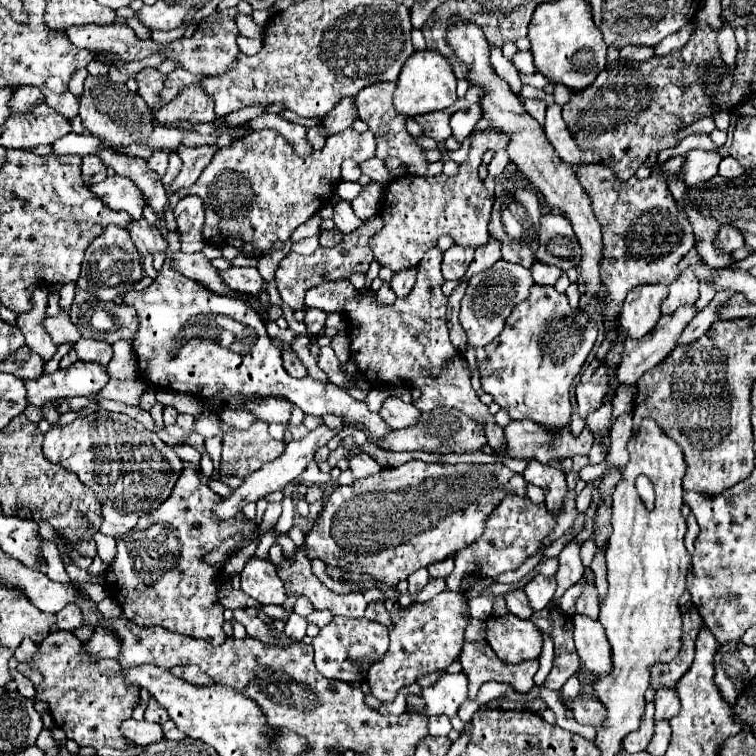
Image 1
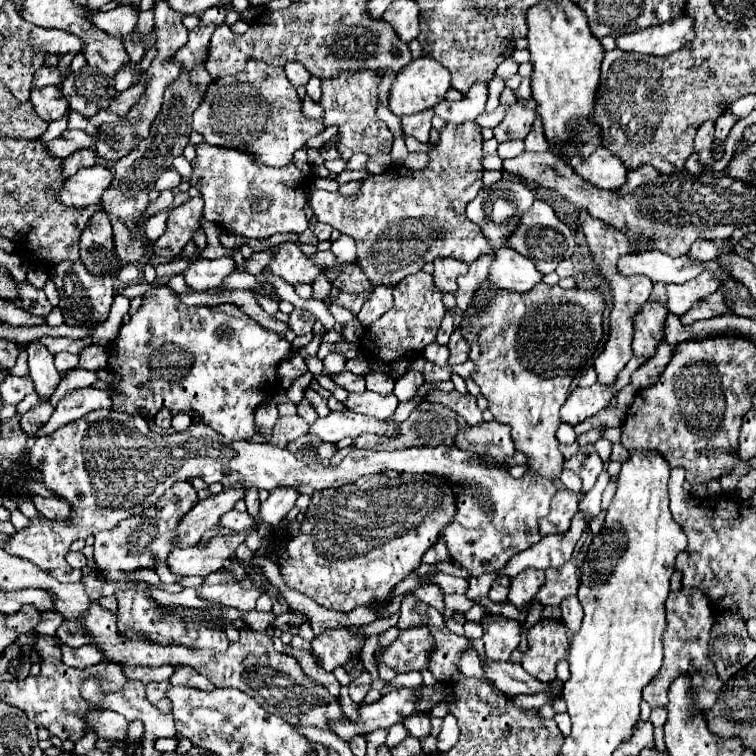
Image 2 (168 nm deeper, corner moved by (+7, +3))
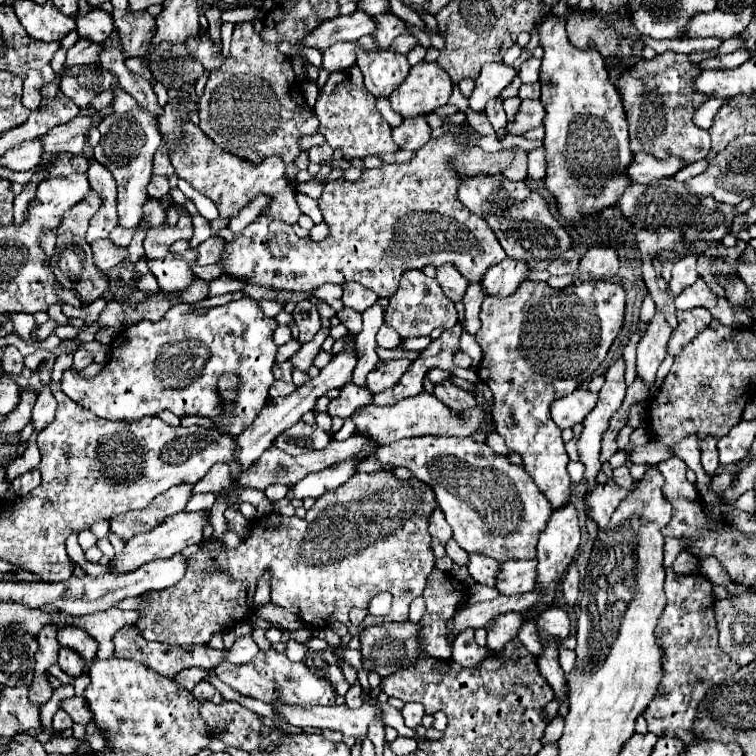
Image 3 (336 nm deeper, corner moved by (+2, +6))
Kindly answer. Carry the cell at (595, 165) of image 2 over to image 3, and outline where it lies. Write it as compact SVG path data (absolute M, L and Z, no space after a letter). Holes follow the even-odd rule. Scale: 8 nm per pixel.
M637 153L633 155L633 161L627 165L627 177L635 183L651 183L661 177L675 175L681 167L685 167L679 159L655 159L649 153Z

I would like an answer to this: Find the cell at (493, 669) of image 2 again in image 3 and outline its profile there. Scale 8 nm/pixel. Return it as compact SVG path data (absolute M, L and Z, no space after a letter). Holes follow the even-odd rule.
M465 629L463 633L459 633L459 637L453 641L451 645L453 655L451 659L463 667L477 667L483 663L483 659L487 659L491 655L491 651L487 647L481 647L475 643L475 629Z

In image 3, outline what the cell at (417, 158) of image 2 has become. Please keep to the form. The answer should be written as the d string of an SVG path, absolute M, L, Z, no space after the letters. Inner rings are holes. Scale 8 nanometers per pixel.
M399 149L397 153L386 153L385 155L379 155L386 163L405 163L405 161L411 161L415 157L415 151L409 151L409 149Z

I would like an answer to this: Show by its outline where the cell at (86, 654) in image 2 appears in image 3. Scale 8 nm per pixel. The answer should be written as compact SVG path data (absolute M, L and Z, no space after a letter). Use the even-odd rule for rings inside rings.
M61 647L59 649L59 667L71 675L71 677L79 677L85 669L85 661L83 657L79 657L79 653L75 653L73 649L67 649L67 647Z

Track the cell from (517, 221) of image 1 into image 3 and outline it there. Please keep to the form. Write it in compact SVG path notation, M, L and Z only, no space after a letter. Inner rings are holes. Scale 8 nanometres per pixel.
M475 175L463 181L459 189L459 201L479 217L503 215L511 205L521 203L531 193L523 181L509 181L503 175Z

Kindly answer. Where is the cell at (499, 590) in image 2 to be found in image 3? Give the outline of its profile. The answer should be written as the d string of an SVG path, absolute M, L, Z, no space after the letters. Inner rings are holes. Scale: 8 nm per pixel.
M471 553L469 555L469 573L471 577L475 577L477 583L487 585L487 587L495 587L497 583L497 573L499 573L499 561L491 559L491 557L479 557L479 553Z

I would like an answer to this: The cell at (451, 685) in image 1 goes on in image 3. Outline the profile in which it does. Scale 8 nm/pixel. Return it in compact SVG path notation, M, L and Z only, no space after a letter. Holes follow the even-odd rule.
M363 703L359 709L349 709L343 705L331 705L331 707L315 707L315 709L295 709L285 705L275 705L275 709L287 719L287 723L297 727L319 727L319 729L333 729L341 731L345 737L365 739L369 723L375 719L381 719L381 709Z

